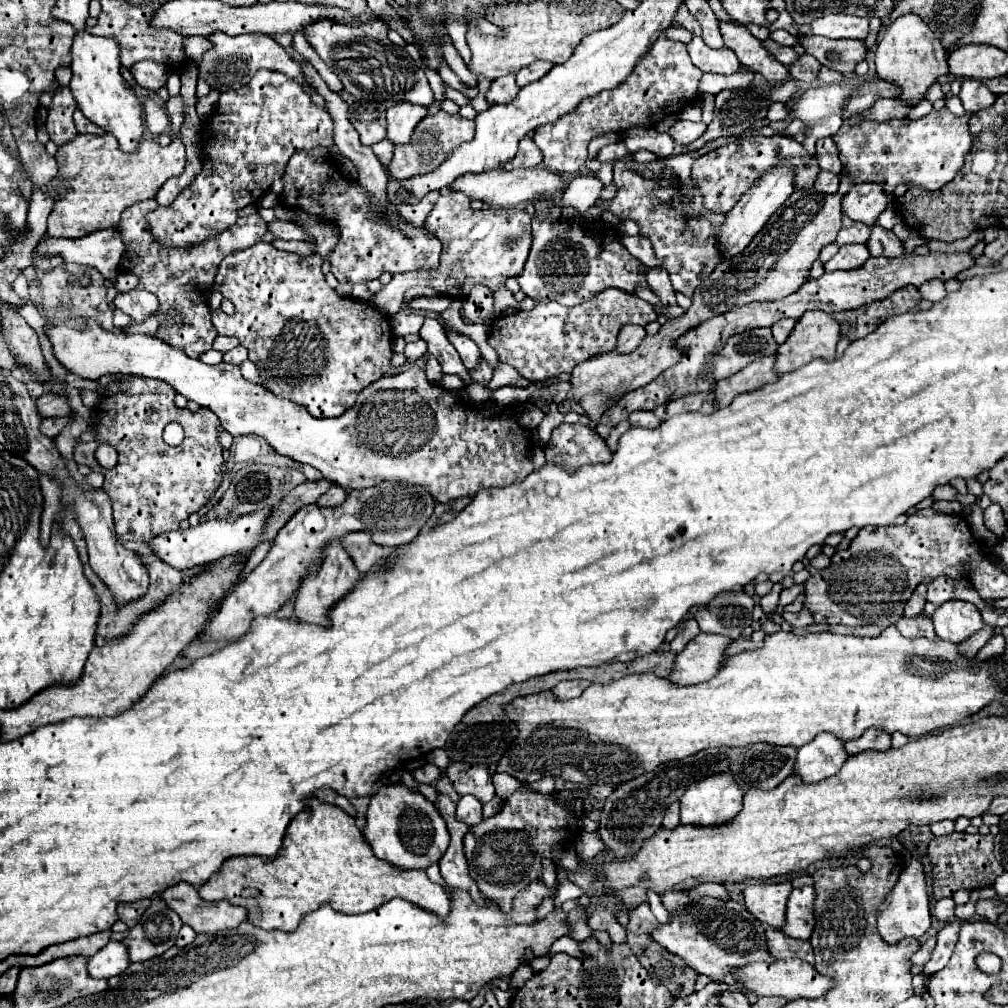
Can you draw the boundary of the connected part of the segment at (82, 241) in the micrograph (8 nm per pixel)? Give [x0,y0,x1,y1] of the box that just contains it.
[36,230,126,280]

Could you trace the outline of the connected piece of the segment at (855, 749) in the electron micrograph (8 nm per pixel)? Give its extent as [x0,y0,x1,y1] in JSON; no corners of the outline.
[846,728,892,754]

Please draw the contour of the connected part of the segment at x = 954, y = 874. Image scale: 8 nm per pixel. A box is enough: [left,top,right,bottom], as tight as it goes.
[928,832,1004,900]

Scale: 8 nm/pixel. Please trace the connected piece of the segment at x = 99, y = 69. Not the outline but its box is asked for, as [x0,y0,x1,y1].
[68,32,146,152]

